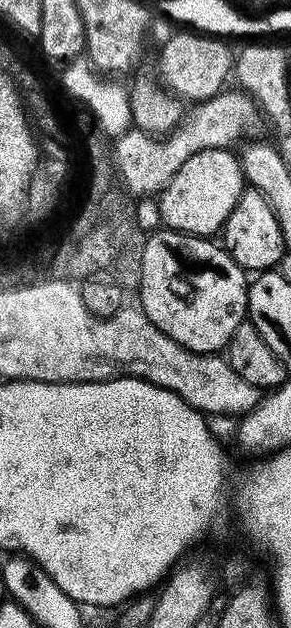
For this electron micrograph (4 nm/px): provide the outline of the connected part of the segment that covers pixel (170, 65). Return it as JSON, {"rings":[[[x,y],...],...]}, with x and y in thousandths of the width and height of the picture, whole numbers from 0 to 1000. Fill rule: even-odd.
{"rings":[[[601,49],[588,61],[560,72],[560,86],[546,91],[543,121],[557,134],[605,154],[643,164],[674,164],[722,158],[746,151],[777,135],[780,121],[801,116],[801,97],[794,104],[794,84],[780,80],[784,67],[766,62],[742,62],[722,56],[701,56],[667,49]]]}

